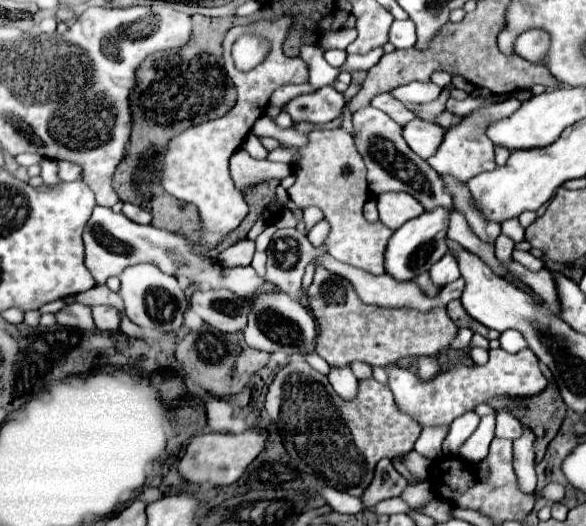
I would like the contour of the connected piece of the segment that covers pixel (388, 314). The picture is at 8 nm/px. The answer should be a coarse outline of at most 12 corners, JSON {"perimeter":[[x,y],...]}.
{"perimeter":[[317,268],[307,304],[327,364],[385,366],[435,354],[459,326],[447,308],[365,304]]}

